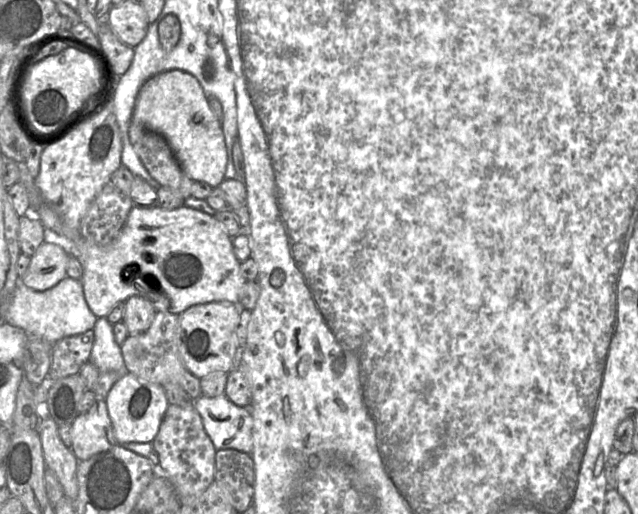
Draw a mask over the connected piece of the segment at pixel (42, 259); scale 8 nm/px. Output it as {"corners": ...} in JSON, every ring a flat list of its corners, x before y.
{"corners":[[43,242,32,255,20,281,35,291,44,291,67,277,69,253,62,247]]}

